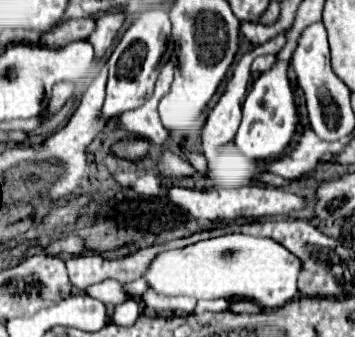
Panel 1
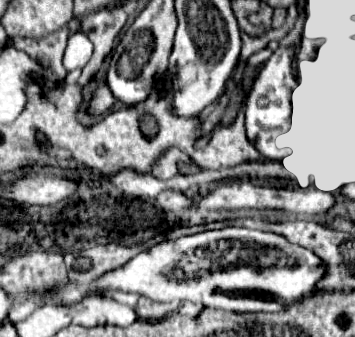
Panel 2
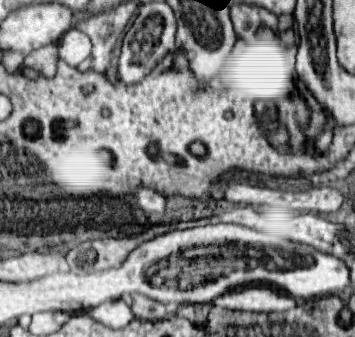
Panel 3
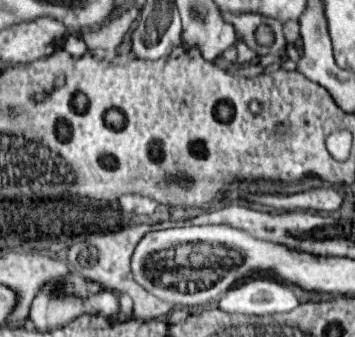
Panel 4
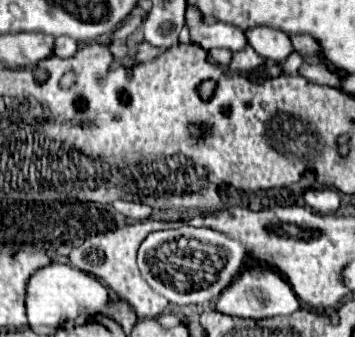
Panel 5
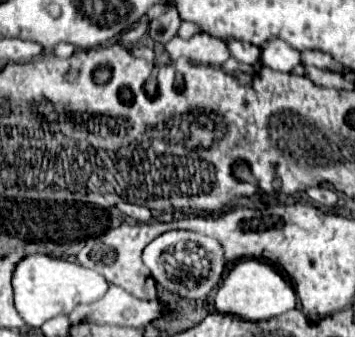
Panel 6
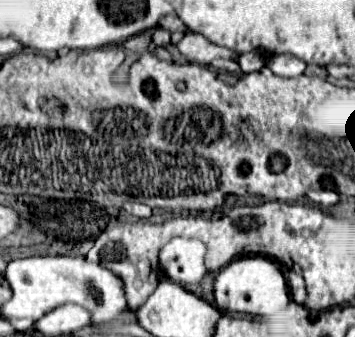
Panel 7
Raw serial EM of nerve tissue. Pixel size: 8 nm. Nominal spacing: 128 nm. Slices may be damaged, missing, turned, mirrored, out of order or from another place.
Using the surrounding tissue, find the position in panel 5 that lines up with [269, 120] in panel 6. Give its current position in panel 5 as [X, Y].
[269, 120]

